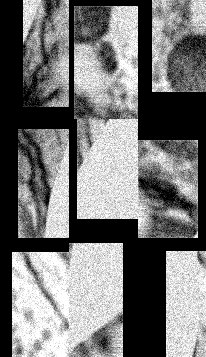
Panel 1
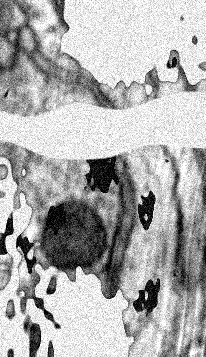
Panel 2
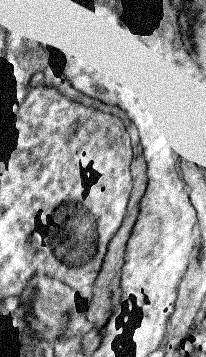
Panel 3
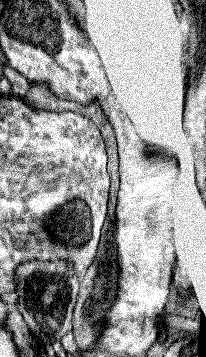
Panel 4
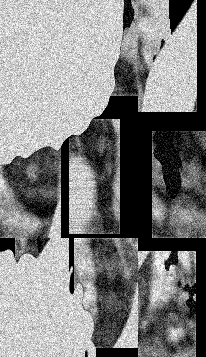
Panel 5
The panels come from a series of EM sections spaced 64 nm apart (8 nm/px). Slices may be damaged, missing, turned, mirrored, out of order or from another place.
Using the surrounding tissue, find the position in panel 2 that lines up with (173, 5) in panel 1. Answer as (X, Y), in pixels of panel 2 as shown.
(54, 168)

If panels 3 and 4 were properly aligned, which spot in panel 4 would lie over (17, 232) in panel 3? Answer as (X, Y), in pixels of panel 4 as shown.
(1, 238)

